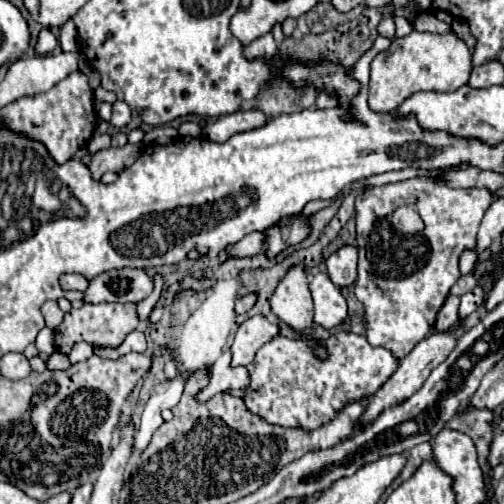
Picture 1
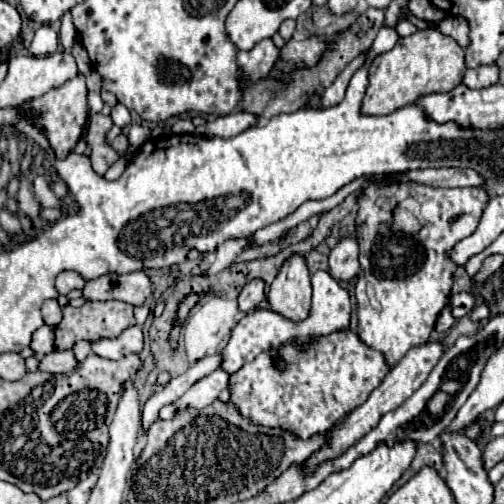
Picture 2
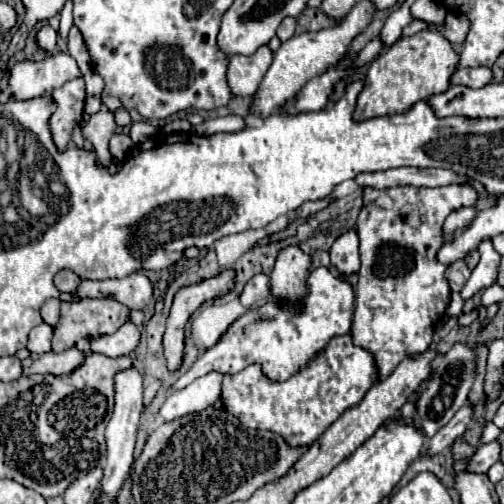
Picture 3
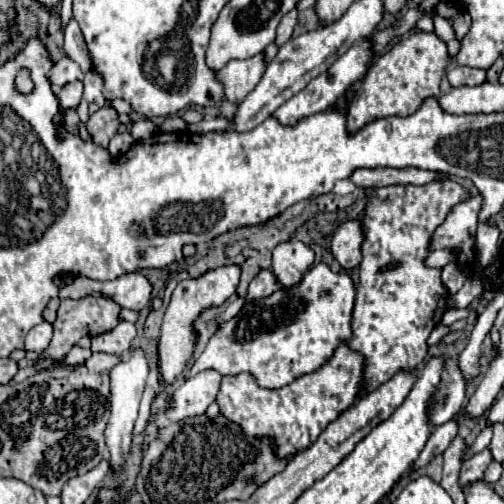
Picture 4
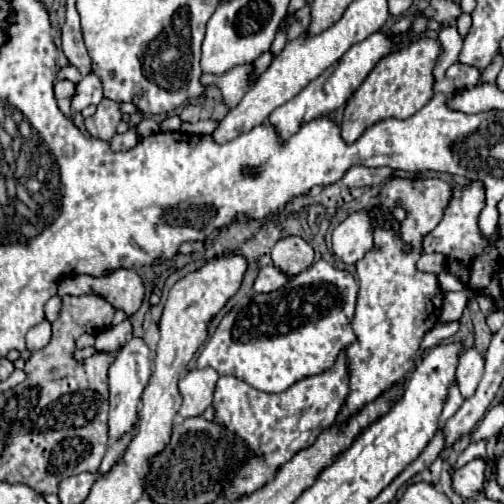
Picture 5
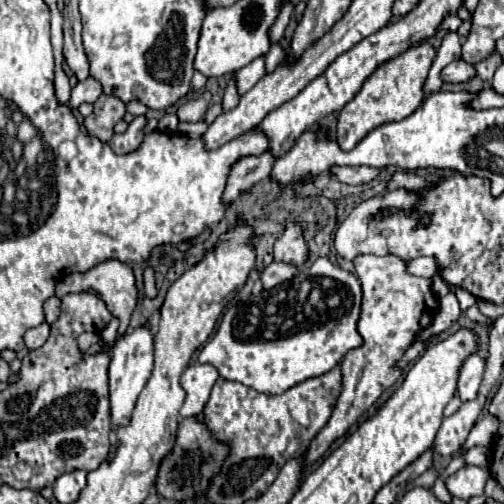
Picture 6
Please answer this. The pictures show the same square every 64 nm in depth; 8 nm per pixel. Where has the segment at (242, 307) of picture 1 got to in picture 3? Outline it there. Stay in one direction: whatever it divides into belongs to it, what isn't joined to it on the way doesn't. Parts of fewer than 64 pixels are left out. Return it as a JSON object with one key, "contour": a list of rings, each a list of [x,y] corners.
{"contour":[[[256,274],[252,280],[246,282],[242,294],[240,294],[240,302],[244,308],[252,308],[254,304],[258,304],[262,298],[266,298],[270,294],[270,286],[268,286],[268,276],[266,274]]]}

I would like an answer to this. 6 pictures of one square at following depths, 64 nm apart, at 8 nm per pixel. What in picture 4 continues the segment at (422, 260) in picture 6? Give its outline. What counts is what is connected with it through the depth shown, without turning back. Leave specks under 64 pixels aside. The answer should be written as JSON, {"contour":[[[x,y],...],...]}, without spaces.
{"contour":[[[434,250],[428,258],[426,258],[426,264],[428,266],[434,266],[434,268],[444,268],[448,262],[454,262],[456,256],[452,256],[452,250]]]}

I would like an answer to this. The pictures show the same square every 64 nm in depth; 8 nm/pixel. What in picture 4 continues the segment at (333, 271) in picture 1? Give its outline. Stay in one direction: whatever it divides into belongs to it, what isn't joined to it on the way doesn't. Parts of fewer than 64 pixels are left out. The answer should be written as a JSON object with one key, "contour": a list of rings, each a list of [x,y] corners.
{"contour":[[[348,220],[336,230],[336,234],[332,238],[330,252],[344,270],[352,270],[362,260],[360,246],[362,246],[360,220]]]}

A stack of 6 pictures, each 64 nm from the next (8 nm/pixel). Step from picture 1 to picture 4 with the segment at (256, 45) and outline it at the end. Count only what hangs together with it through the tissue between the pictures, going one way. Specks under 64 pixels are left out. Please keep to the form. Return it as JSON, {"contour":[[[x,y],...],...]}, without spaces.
{"contour":[[[264,52],[248,60],[230,60],[218,74],[220,82],[224,84],[226,98],[230,102],[244,100],[244,96],[248,96],[248,92],[252,92],[252,88],[256,88],[256,84],[260,82],[264,68],[266,68]]]}

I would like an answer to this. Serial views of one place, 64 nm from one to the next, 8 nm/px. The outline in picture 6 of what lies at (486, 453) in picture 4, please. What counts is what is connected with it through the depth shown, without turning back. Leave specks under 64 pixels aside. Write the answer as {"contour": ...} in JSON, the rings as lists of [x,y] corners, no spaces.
{"contour":[[[466,464],[464,468],[460,468],[452,476],[448,476],[446,488],[452,496],[458,496],[462,500],[470,500],[474,496],[484,494],[484,484],[486,484],[488,476],[490,476],[488,470],[474,466],[474,464]]]}

